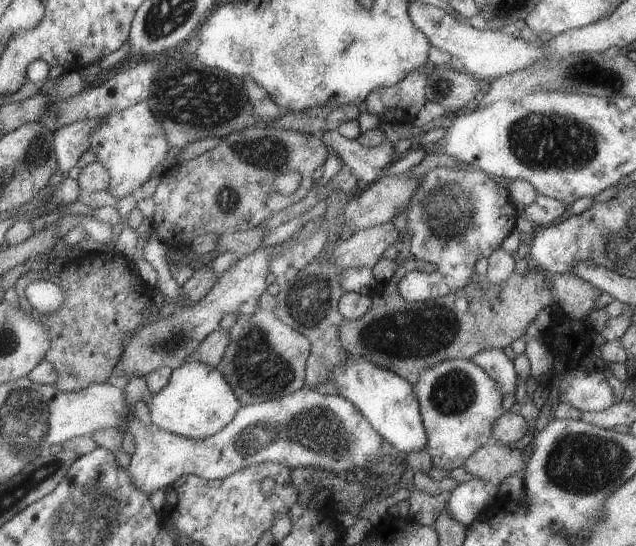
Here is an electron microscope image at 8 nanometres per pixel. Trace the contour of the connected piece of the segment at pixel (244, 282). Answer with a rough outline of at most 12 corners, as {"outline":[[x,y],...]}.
{"outline":[[278,245],[234,261],[208,294],[134,331],[114,377],[178,368],[224,314],[266,291]]}

